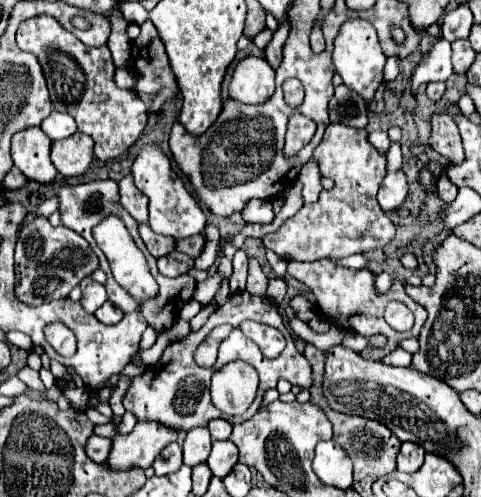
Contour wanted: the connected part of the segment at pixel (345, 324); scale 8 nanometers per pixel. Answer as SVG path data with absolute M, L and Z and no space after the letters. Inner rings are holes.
M319 259L319 261L311 261L311 263L301 263L301 261L289 261L289 269L287 269L287 275L289 277L295 277L299 279L301 283L305 283L311 293L315 295L315 305L319 307L319 311L323 311L323 315L337 315L335 323L347 331L355 331L359 335L377 335L377 333L383 333L387 335L389 343L385 349L365 349L361 351L361 357L365 359L383 359L385 355L393 353L395 349L399 349L399 343L403 339L409 339L409 337L419 337L421 333L421 327L427 319L427 311L417 305L403 289L403 283L399 279L393 279L393 285L389 289L387 295L379 295L377 289L375 289L375 273L371 273L369 269L349 269L349 267L341 267L337 263L333 263L331 259ZM391 299L399 299L403 301L415 315L415 327L407 333L397 333L393 331L387 321L383 319L383 309L385 305L391 301Z

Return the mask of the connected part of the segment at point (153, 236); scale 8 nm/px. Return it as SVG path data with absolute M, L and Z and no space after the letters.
M147 223L139 225L139 233L141 233L141 237L143 237L143 241L145 241L147 249L149 249L149 253L153 257L157 257L157 259L163 257L163 255L167 255L167 253L171 253L175 249L175 239L173 237L161 237L159 233L153 233L153 229L149 229Z

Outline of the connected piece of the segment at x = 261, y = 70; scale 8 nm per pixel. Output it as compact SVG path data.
M245 57L237 63L229 83L229 99L245 105L261 105L275 93L275 71L261 57Z

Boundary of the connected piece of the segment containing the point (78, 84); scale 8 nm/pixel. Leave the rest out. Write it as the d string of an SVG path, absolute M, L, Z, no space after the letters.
M39 15L39 17L23 21L19 25L19 31L17 31L17 45L19 45L19 49L29 51L29 53L39 57L39 63L43 67L43 73L45 73L45 79L47 79L47 87L49 87L55 111L69 113L75 119L77 129L81 133L91 135L91 139L95 141L95 157L101 163L119 159L139 139L139 135L147 127L147 107L145 107L145 103L141 101L141 97L135 91L125 91L125 89L119 89L115 85L115 79L113 79L115 65L113 65L113 59L111 59L111 53L109 53L107 45L103 45L103 47L87 47L73 33L65 31L49 15Z

